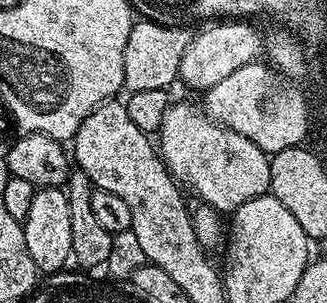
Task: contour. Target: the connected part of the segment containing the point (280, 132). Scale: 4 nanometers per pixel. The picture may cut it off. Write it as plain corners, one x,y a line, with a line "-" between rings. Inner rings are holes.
255,61
236,69
236,73
209,87
204,93
204,111
214,122
240,133
240,137
248,137
252,145
273,157
277,151
307,142
310,111
306,108
306,99
298,87
301,86
294,79
286,78
265,62

